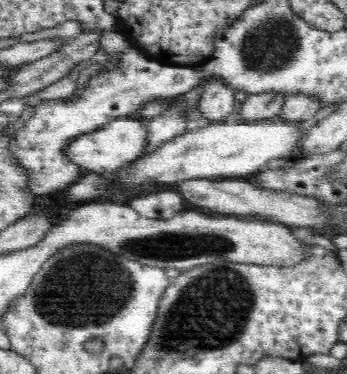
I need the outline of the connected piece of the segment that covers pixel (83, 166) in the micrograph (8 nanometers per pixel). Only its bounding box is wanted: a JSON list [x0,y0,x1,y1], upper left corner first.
[66,117,147,173]

